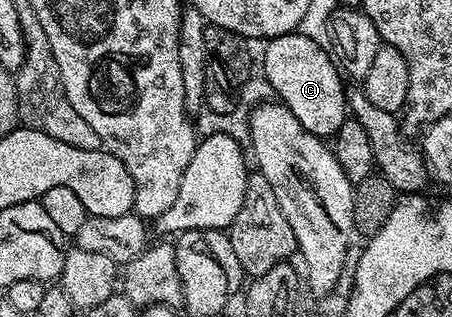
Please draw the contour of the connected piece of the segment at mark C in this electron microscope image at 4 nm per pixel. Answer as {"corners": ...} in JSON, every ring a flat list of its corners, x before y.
{"corners":[[296,31,270,38,264,44,266,47,263,51,263,69,261,69,261,73,272,85,276,98,289,111,293,112,297,121,311,134,327,139,334,136,334,133,340,129,348,118,347,90,345,91,343,87,341,81,343,77,334,58,330,58,328,53,315,40,302,33,301,31]]}

